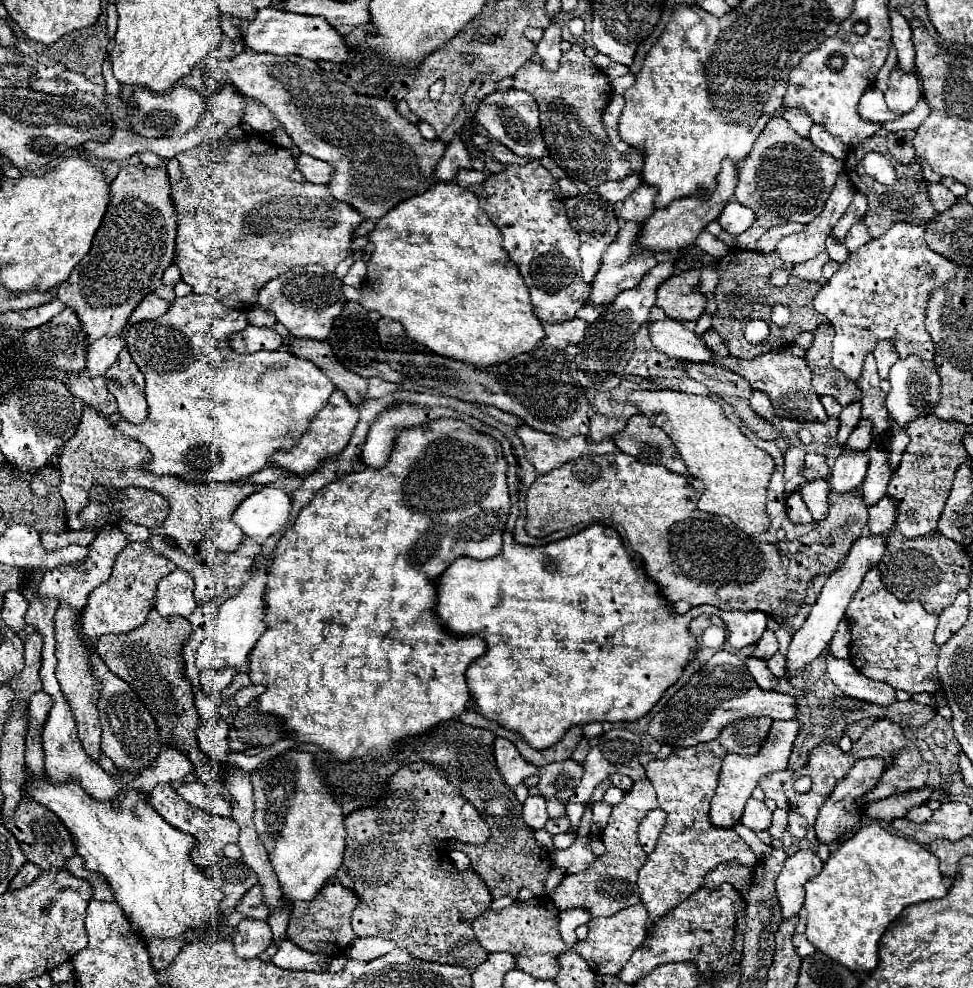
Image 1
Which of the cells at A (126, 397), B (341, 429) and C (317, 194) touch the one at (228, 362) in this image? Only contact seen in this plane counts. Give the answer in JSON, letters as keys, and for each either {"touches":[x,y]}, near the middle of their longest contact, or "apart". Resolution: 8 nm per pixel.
{"A":{"touches":[144,388]},"B":{"touches":[304,430]},"C":{"touches":[219,300]}}

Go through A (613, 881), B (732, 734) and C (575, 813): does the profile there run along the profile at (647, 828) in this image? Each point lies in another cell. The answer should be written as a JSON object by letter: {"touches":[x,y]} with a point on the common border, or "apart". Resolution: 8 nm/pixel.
{"A":{"touches":[638,828]},"B":{"touches":[662,829]},"C":"apart"}

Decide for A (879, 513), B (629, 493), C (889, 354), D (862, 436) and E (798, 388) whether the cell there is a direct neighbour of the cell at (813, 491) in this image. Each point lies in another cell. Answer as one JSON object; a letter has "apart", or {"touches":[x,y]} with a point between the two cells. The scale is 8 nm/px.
{"A":"apart","B":{"touches":[828,510]},"C":"apart","D":"apart","E":"apart"}

